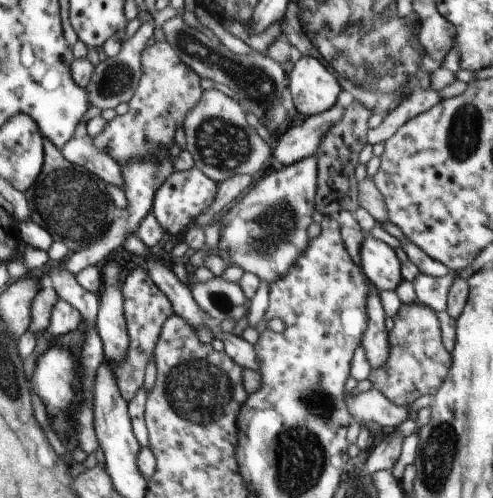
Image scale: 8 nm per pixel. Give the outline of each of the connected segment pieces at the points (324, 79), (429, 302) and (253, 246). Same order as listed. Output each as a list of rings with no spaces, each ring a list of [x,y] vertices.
[[[304,55],[292,65],[287,78],[293,107],[307,117],[330,110],[343,90],[322,61]]]
[[[452,272],[443,277],[420,273],[414,278],[412,284],[419,302],[436,313],[447,310],[447,296],[454,279],[455,275]]]
[[[315,156],[304,158],[304,160],[296,162],[296,164],[283,167],[276,166],[273,172],[270,172],[264,179],[255,183],[254,188],[252,188],[248,194],[241,198],[239,202],[234,203],[220,222],[220,240],[219,245],[217,246],[217,252],[220,259],[224,261],[224,264],[226,264],[226,266],[238,266],[238,268],[242,268],[243,272],[252,272],[252,274],[258,276],[260,280],[266,282],[267,284],[274,284],[276,280],[280,280],[282,276],[286,276],[286,274],[288,274],[288,270],[290,270],[290,266],[296,262],[296,258],[298,258],[300,254],[304,254],[304,250],[308,248],[308,243],[310,240],[312,240],[308,236],[308,226],[310,226],[313,221],[315,223],[322,222],[325,217],[325,215],[320,214],[318,210],[315,210],[314,206],[314,201],[316,200],[316,187],[318,186],[317,174],[318,165]]]

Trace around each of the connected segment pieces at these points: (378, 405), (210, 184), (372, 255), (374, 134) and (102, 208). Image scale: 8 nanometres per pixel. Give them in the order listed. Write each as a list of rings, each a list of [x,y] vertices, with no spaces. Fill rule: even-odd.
[[[374,387],[358,395],[346,391],[345,401],[352,421],[376,422],[385,431],[398,428],[410,418],[411,406],[396,406]]]
[[[196,167],[187,171],[174,171],[156,191],[151,212],[158,220],[158,224],[164,228],[167,236],[172,234],[178,237],[190,222],[194,222],[214,202],[216,190],[218,190],[216,181]]]
[[[366,236],[360,246],[362,272],[381,290],[396,290],[403,281],[401,262],[394,248],[372,236]]]
[[[414,90],[397,105],[384,119],[384,122],[375,129],[368,129],[366,139],[372,146],[388,140],[403,126],[409,119],[418,114],[430,110],[442,100],[438,91]]]
[[[48,136],[44,140],[44,168],[34,184],[23,193],[30,207],[30,221],[45,228],[54,241],[66,244],[70,253],[98,242],[122,216],[122,209],[114,206],[100,178],[86,168],[68,162]]]

